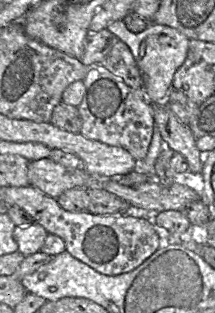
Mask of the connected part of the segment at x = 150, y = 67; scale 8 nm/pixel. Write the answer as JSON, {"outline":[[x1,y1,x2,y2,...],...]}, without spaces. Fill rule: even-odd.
{"outline":[[122,20,112,22,106,29,123,41,131,50,142,74,143,92,147,99,151,103,165,103,171,90,173,76,187,57,190,39,172,27,153,22,150,22,147,28,140,33,129,31]]}

